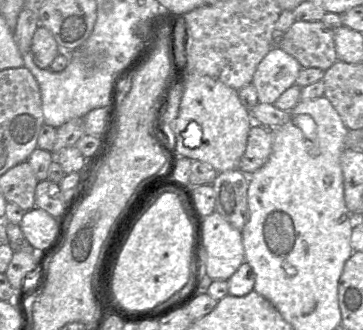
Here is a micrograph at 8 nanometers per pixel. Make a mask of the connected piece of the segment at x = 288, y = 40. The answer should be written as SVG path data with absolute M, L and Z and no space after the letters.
M295 20L276 40L276 46L293 56L302 68L325 71L337 60L334 29L321 20Z

